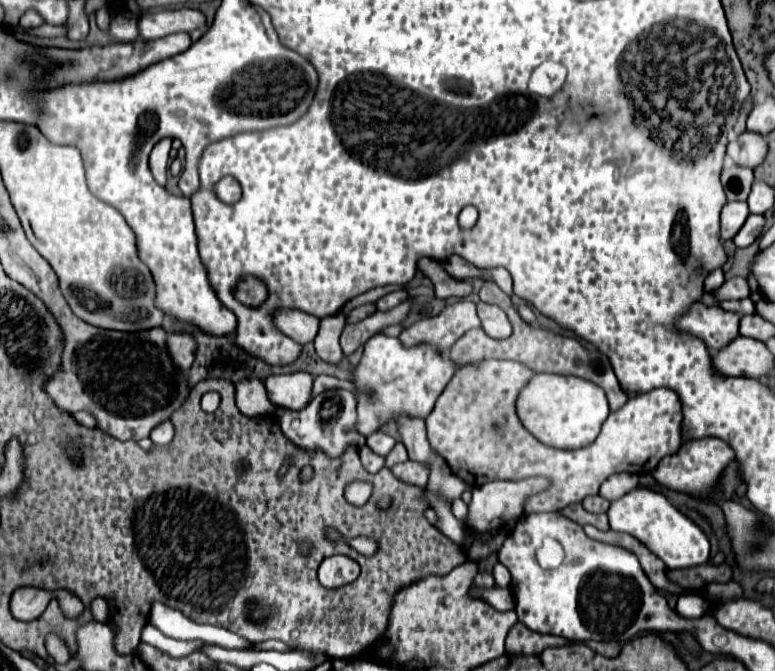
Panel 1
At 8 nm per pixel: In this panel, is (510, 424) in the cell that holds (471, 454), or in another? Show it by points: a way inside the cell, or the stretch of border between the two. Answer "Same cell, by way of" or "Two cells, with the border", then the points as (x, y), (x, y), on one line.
Same cell, by way of (475, 445)

